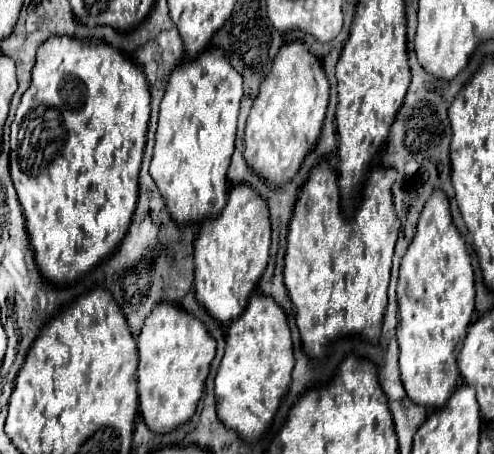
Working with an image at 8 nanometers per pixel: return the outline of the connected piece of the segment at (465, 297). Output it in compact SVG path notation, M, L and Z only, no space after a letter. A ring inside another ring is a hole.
M435 189L421 211L413 243L409 245L401 263L399 285L397 285L397 303L399 303L397 339L401 349L399 367L401 367L401 381L413 403L421 403L425 407L437 409L453 393L453 387L457 385L457 377L459 377L459 369L457 369L459 341L465 337L467 327L473 319L473 309L475 309L473 299L475 299L473 267L471 267L471 257L467 253L467 245L451 221L445 193L441 189Z

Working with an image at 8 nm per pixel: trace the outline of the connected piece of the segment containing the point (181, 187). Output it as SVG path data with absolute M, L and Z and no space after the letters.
M207 47L195 59L185 59L173 67L159 107L155 151L151 159L151 177L159 187L169 207L169 213L177 223L217 217L223 211L227 199L227 169L235 147L241 97L243 97L241 75L237 75L233 65L225 57L225 51L221 51L219 47Z

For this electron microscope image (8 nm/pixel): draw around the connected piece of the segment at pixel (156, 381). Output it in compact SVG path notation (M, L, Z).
M157 303L147 315L137 337L139 347L139 411L157 433L173 431L191 419L201 399L205 379L215 359L215 339L203 321L195 319L183 307Z

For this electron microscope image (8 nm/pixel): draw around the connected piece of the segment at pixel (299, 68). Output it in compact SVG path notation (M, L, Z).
M299 39L289 41L275 55L265 75L245 125L245 161L269 179L269 183L287 183L301 165L301 159L313 149L329 105L329 81L321 59L315 57Z

